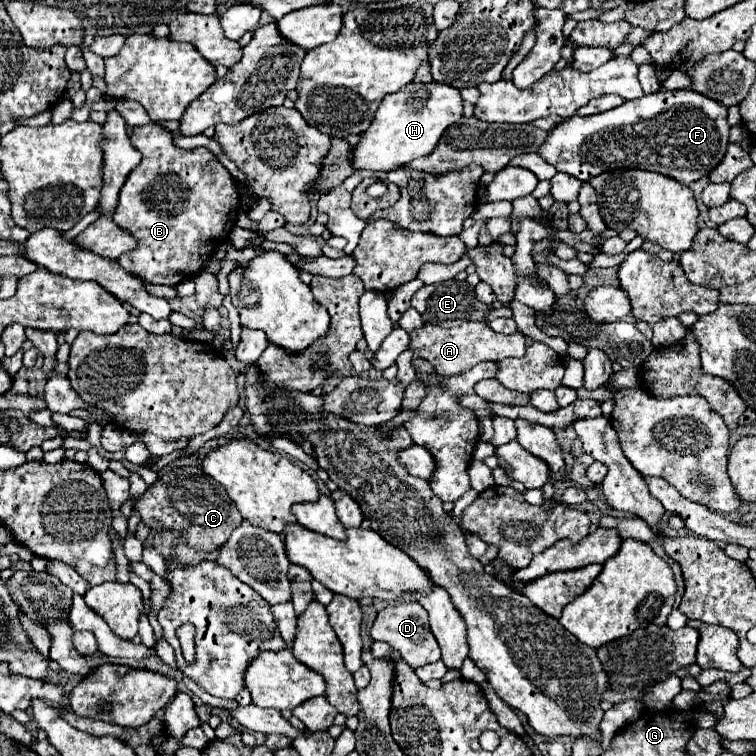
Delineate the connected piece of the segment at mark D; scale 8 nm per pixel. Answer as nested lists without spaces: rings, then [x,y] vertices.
[[[400,602],[398,606],[388,606],[382,612],[378,612],[370,634],[372,634],[372,640],[390,644],[390,648],[396,654],[400,654],[400,658],[414,670],[418,666],[440,660],[440,646],[436,644],[436,638],[430,632],[428,614],[424,612],[424,608],[418,602]]]

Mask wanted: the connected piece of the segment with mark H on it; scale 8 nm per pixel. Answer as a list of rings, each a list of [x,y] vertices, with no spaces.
[[[410,82],[402,90],[382,98],[370,128],[362,134],[362,140],[352,148],[350,164],[356,170],[396,170],[420,156],[428,156],[436,148],[442,132],[460,118],[462,98],[456,88],[438,82]]]

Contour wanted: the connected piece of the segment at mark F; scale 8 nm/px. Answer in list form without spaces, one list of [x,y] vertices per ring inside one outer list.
[[[660,90],[648,96],[642,96],[638,100],[626,100],[622,106],[616,106],[612,110],[594,114],[594,116],[572,116],[564,124],[558,124],[554,130],[550,130],[548,140],[544,142],[544,148],[540,148],[540,154],[556,166],[558,172],[566,172],[576,176],[582,182],[588,182],[590,178],[598,176],[600,172],[610,172],[618,168],[638,168],[638,170],[650,170],[664,176],[670,176],[682,184],[696,182],[704,176],[708,176],[724,158],[730,126],[726,122],[728,110],[722,104],[716,104],[716,100],[708,100],[706,96],[700,96],[692,90]]]

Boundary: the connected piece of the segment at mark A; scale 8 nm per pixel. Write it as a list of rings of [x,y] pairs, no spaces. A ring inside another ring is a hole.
[[[466,322],[458,328],[440,328],[432,324],[424,324],[422,328],[410,332],[410,350],[414,352],[414,358],[422,358],[434,366],[434,372],[448,378],[454,374],[460,374],[480,362],[500,362],[504,358],[520,358],[524,356],[526,344],[524,344],[524,334],[496,334],[488,324],[480,322]]]

